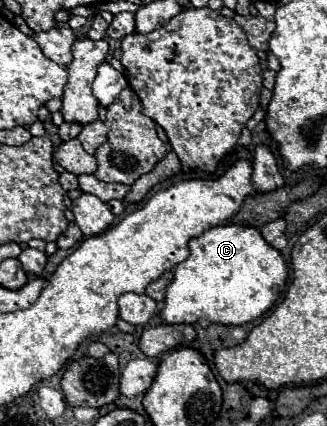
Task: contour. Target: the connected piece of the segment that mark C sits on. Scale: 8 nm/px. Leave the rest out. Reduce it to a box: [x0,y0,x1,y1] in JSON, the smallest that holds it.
[160,224,288,326]

